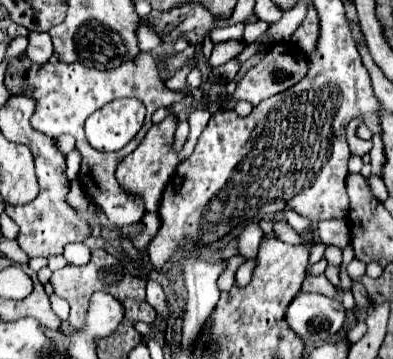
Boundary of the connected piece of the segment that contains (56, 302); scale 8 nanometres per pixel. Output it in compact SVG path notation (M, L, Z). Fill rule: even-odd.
M51 296L51 308L53 308L53 312L61 318L61 320L67 320L67 316L69 316L70 306L63 300L63 298L59 298L59 296Z

